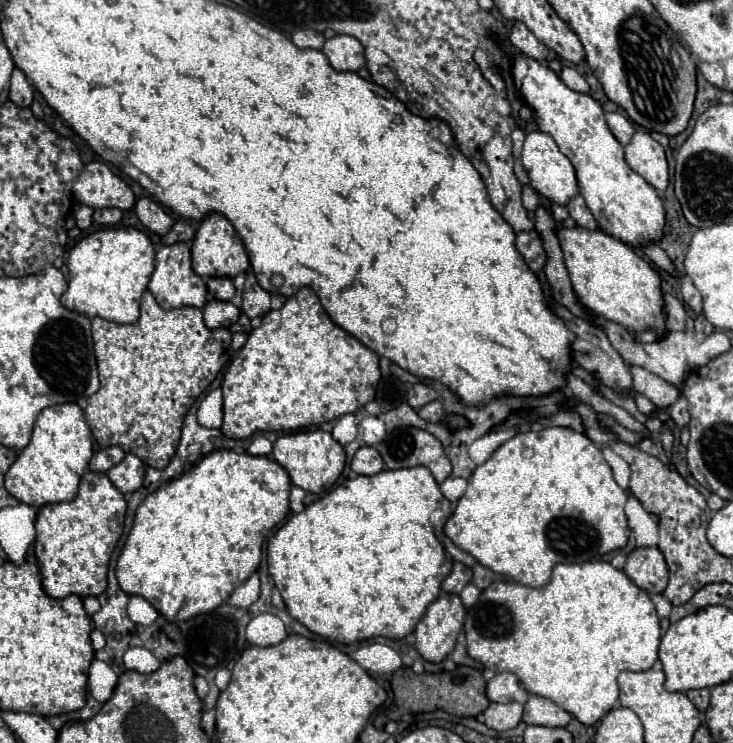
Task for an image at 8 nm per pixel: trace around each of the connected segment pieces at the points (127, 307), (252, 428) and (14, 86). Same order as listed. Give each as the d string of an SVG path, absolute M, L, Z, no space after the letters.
M107 227L103 231L95 231L89 237L81 239L69 253L69 261L67 261L69 289L63 293L61 301L67 309L75 313L83 313L91 319L95 315L95 317L101 317L113 323L131 325L139 319L139 301L153 275L153 263L155 263L155 249L153 249L151 239L143 231L137 231L133 227L127 227L127 229Z
M303 287L279 311L269 311L257 329L251 331L247 343L229 365L221 391L223 391L223 427L225 436L247 439L257 431L297 431L319 427L341 415L355 413L359 407L375 397L381 379L379 355L357 341L353 335L337 327L323 311L319 297Z
M15 69L13 75L11 75L11 93L9 93L9 99L19 105L19 107L31 107L33 103L33 87L29 85L29 81L25 79L23 71Z

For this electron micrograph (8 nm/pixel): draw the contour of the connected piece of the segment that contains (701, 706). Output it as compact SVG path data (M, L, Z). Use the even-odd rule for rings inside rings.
M691 689L691 691L687 691L687 697L689 697L691 703L703 713L703 711L709 707L709 697L711 697L711 693L709 693L709 689Z

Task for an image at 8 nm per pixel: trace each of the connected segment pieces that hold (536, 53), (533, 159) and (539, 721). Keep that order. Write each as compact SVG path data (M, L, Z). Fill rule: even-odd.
M519 21L513 25L509 39L511 39L513 47L517 47L523 55L533 57L537 61L545 61L551 55L551 51L541 41L537 41L535 35L523 23L519 23Z
M543 131L527 133L525 143L523 143L523 151L521 151L521 161L523 161L525 171L529 173L531 187L535 191L539 191L543 197L547 197L549 201L553 201L557 205L565 205L571 197L575 197L579 193L575 169L573 169L571 161L559 151L559 147L555 145L551 135L547 135Z
M531 695L525 703L523 721L527 725L545 725L545 727L565 727L571 721L571 715L555 705L551 699Z

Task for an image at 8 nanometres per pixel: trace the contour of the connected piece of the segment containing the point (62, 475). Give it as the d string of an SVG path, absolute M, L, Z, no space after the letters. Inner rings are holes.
M63 403L47 407L39 413L31 443L19 453L5 477L5 489L21 503L43 507L47 503L73 501L81 475L85 473L93 455L91 429L85 423L83 409L77 403Z

